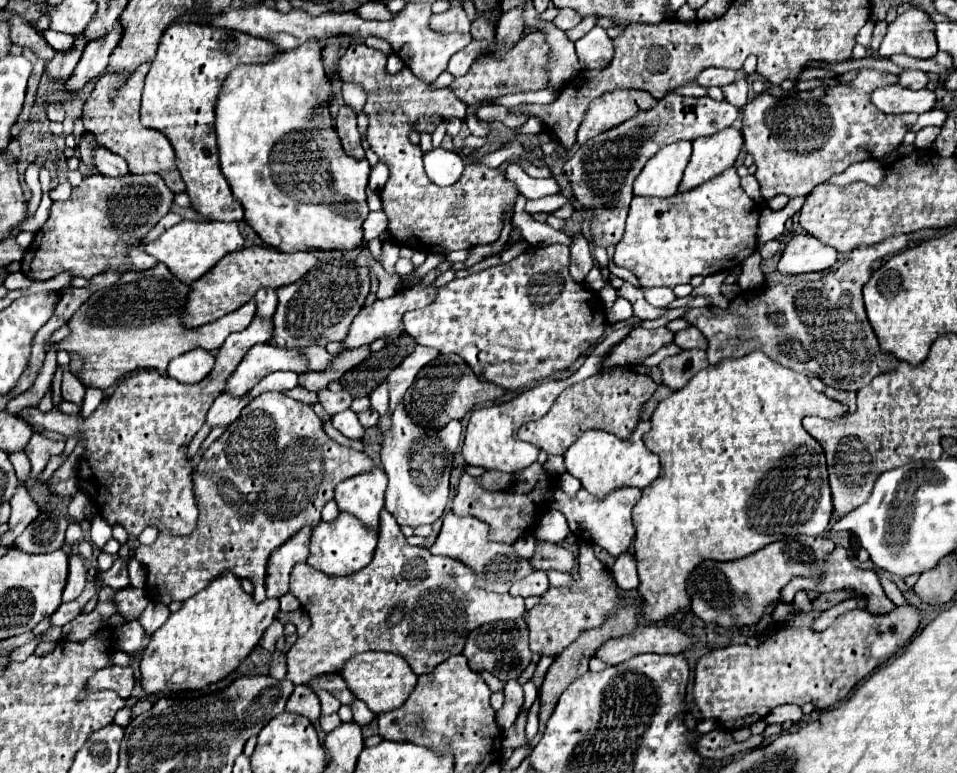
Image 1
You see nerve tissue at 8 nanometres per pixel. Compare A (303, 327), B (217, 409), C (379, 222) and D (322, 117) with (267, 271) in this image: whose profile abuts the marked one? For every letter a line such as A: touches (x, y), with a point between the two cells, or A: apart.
A: touches (302, 275)
B: apart
C: apart
D: touches (291, 252)

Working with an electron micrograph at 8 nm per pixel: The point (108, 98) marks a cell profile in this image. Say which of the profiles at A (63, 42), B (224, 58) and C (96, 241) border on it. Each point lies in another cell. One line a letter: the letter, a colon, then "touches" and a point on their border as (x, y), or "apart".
A: apart
B: touches (159, 131)
C: touches (155, 173)

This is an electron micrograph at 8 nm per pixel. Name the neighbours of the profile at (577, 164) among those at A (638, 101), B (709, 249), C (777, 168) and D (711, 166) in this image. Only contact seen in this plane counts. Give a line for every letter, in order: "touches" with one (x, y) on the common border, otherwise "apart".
A: touches (620, 123)
B: touches (625, 222)
C: touches (734, 105)
D: touches (711, 135)

